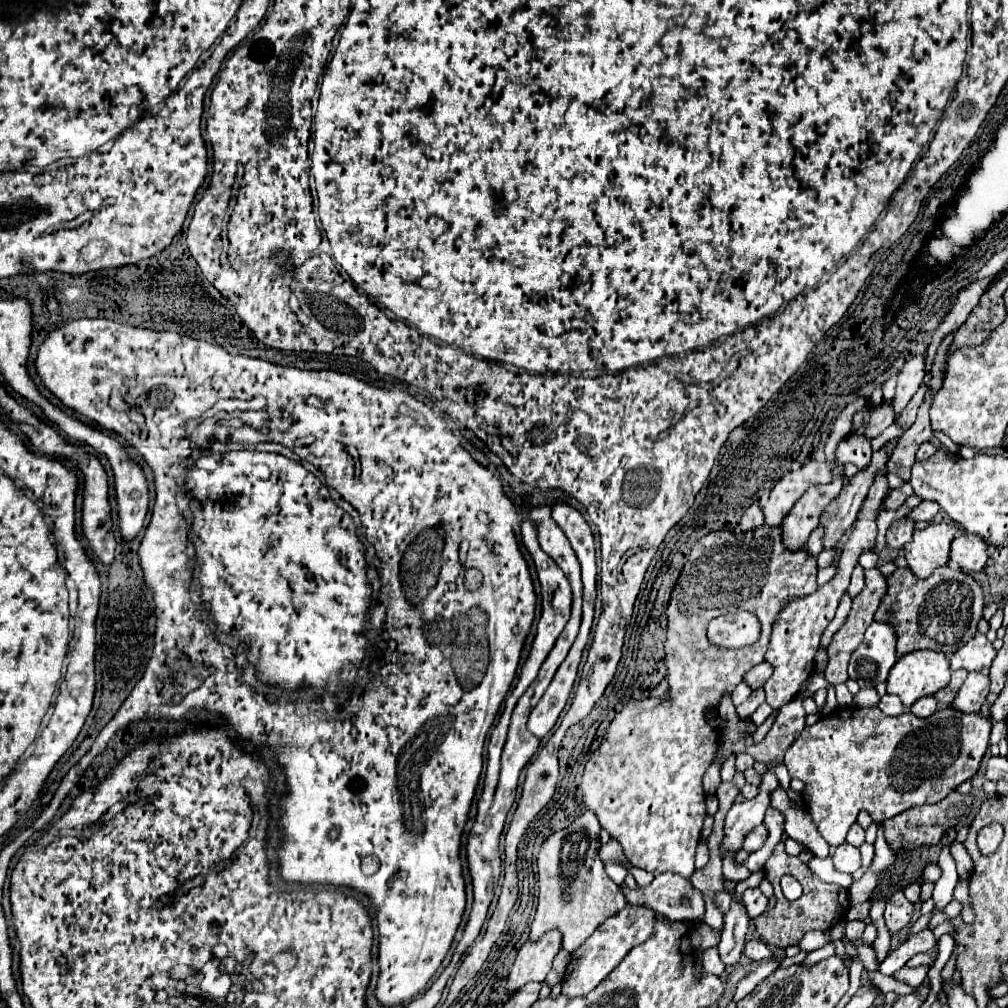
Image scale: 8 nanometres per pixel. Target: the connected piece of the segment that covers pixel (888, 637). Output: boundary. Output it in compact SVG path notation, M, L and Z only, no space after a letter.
M872 622L864 634L862 644L854 650L848 674L862 688L876 686L888 678L896 662L896 630L886 622Z

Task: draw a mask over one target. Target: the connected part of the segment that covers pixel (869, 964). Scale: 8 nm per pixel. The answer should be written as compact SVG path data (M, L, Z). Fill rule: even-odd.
M860 944L856 956L862 960L862 964L864 964L866 970L876 970L876 968L878 968L876 956L874 956L874 948L872 948L870 944Z

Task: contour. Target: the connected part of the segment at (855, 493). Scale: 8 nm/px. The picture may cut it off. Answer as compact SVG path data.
M892 438L890 442L886 442L878 452L874 452L872 462L866 470L860 470L840 492L838 500L834 500L832 504L828 504L828 508L824 510L820 524L826 526L826 536L824 536L824 548L832 548L842 532L846 528L852 526L852 522L856 520L856 514L872 486L872 478L876 478L876 474L880 472L880 466L886 466L894 446L898 444L898 438Z

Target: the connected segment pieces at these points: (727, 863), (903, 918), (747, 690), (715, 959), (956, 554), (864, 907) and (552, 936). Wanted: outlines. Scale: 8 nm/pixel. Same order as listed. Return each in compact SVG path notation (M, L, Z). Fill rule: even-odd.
M727 852L722 860L723 875L736 883L746 880L750 876L749 870L745 867L738 867L734 863L736 853Z
M902 890L894 892L886 900L886 912L884 912L884 920L886 920L886 926L888 926L890 934L894 934L900 928L904 928L910 922L912 912L914 912L914 906L912 906L912 902L906 900L904 892Z
M746 682L738 684L738 686L736 686L736 690L732 692L732 702L734 702L734 706L738 706L740 702L744 702L750 694L752 694L752 688L750 688L750 686L746 686Z
M716 946L708 948L708 950L702 954L702 962L704 962L704 970L706 970L708 974L716 974L716 976L720 976L720 974L724 972L724 968L726 968L726 966L720 962L718 948L716 948Z
M960 534L952 540L950 562L956 564L960 570L966 570L968 574L980 572L986 566L986 560L988 560L986 548L988 546L980 536Z
M864 902L862 904L853 905L848 908L846 916L848 921L852 920L864 920L869 915L871 903Z
M550 930L548 934L544 934L544 938L538 938L536 942L524 942L508 976L508 994L498 1004L504 1004L508 996L520 990L524 984L544 980L560 950L560 930Z

